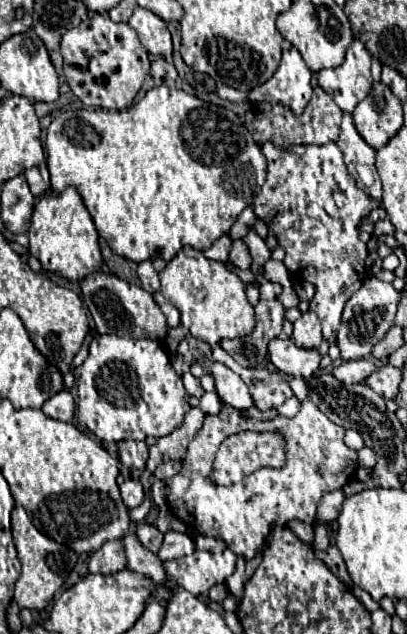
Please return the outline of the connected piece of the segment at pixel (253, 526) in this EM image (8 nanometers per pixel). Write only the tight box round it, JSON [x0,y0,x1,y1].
[167,396,357,560]

